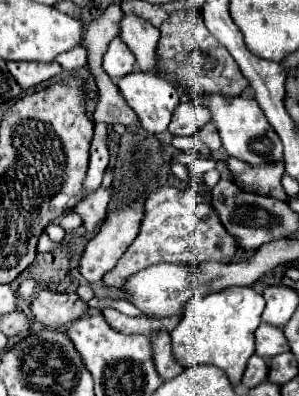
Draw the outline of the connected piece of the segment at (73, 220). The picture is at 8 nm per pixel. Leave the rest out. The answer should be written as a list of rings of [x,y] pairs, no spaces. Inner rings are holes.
[[[72,211],[72,213],[68,213],[66,217],[62,217],[60,219],[60,227],[64,229],[64,231],[74,231],[74,229],[78,229],[82,225],[82,219]]]

